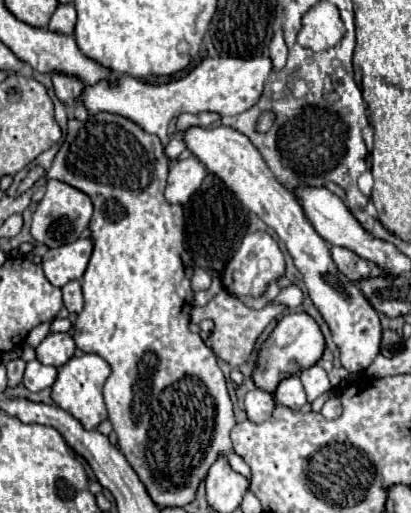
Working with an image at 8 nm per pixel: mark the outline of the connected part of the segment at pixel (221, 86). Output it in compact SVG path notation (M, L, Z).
M269 56L255 58L205 58L199 66L195 66L189 74L179 80L171 80L167 84L149 84L133 76L119 76L117 84L99 82L95 86L87 86L81 94L81 102L89 108L91 114L97 112L113 112L121 114L133 122L137 122L145 132L157 134L163 146L169 144L169 122L181 112L219 112L221 116L235 116L251 106L255 106L263 94L265 82L273 74L273 62Z

